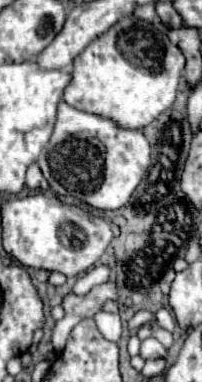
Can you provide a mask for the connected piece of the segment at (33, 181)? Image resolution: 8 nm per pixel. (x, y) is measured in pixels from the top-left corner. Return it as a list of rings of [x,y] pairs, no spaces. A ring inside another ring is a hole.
[[[32,163],[28,167],[28,173],[26,173],[26,187],[28,189],[36,189],[36,191],[48,191],[48,181],[44,179],[40,167],[36,163]]]

